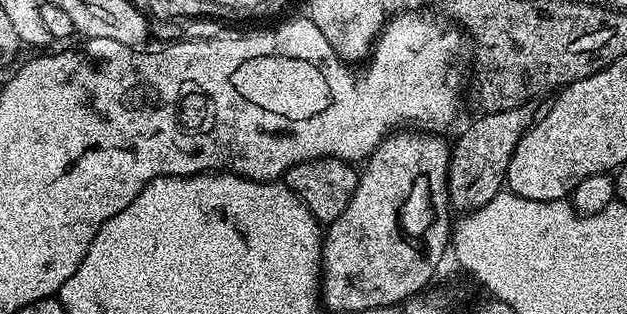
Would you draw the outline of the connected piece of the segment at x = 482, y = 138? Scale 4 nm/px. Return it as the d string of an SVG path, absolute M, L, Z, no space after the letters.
M523 107L495 113L482 113L459 135L458 142L453 142L446 186L450 192L451 206L455 210L479 209L498 193L503 192L512 151L516 151L516 143L532 124L530 111L529 108Z

